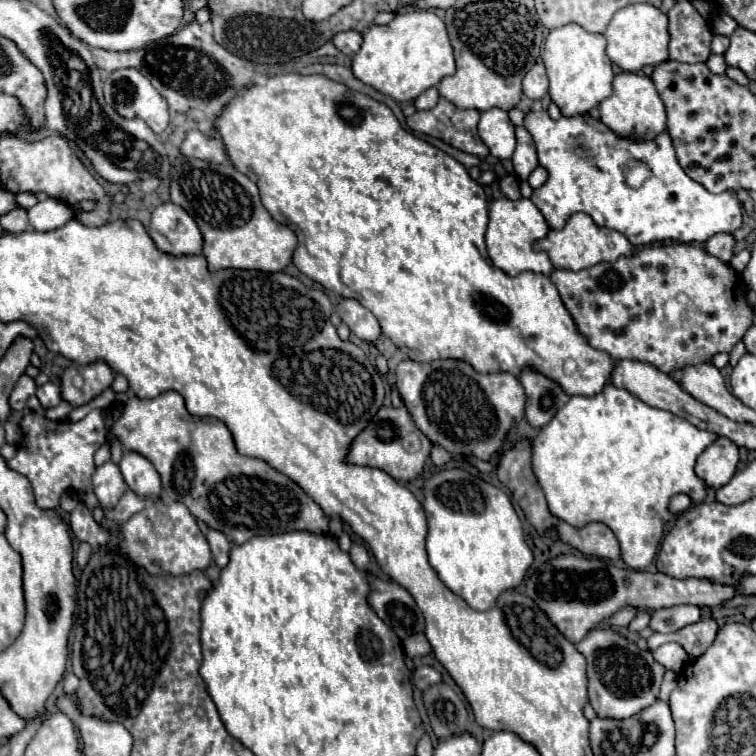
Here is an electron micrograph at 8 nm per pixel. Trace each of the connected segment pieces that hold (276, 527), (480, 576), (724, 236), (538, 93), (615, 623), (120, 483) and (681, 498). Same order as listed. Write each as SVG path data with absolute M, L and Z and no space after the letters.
M166 391L156 399L148 399L148 401L132 395L124 405L122 415L110 425L108 435L110 439L116 439L126 451L136 451L146 459L150 459L150 463L158 469L162 477L166 499L184 503L198 521L204 521L210 529L224 533L234 545L246 543L256 535L278 535L294 529L308 531L314 535L328 533L326 515L316 503L300 503L300 487L292 479L272 469L262 459L240 455L234 447L234 439L228 427L214 417L212 419L192 417L184 407L182 395L178 395L176 391Z
M452 467L438 471L424 485L424 511L428 519L428 535L426 535L426 551L430 557L430 565L436 569L440 579L448 585L450 591L460 595L470 607L478 611L486 611L496 603L500 593L508 589L516 589L528 567L532 565L532 551L524 541L522 523L508 499L508 495L482 481L480 477L468 473L462 467Z
M718 233L706 241L706 251L710 255L718 257L722 263L730 265L730 259L734 255L734 243L736 243L736 239L732 233Z
M538 61L522 79L522 93L530 99L542 99L548 93L548 79L544 71L544 63Z
M626 607L626 609L620 609L616 615L612 615L612 617L608 619L608 623L610 623L612 627L626 627L626 625L632 621L634 615L636 615L636 609Z
M108 461L94 471L92 489L104 507L114 507L118 503L118 499L128 491L128 485L124 483L120 467L116 463Z
M676 495L672 501L670 501L670 511L672 513L682 513L682 511L686 511L690 507L690 497L688 495Z

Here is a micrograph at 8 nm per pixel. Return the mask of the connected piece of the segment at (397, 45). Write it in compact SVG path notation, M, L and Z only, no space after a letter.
M408 11L396 15L388 25L370 25L362 37L364 41L352 57L354 77L398 103L414 101L428 87L438 85L442 77L456 71L446 25L432 11Z

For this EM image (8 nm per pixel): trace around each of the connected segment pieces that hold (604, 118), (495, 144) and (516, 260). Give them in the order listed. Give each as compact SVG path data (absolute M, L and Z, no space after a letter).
M618 73L612 81L612 95L600 103L600 121L620 137L634 137L636 141L652 141L666 131L664 103L650 81L642 73Z
M488 109L480 115L477 126L480 139L486 143L490 153L498 159L510 159L516 147L514 139L514 125L506 111L502 109Z
M496 199L490 205L490 223L486 231L486 247L492 263L502 269L508 275L518 275L522 271L534 271L534 273L544 273L550 275L554 271L554 265L550 263L546 253L536 253L532 249L534 241L546 237L550 231L544 215L538 211L538 207L530 199Z

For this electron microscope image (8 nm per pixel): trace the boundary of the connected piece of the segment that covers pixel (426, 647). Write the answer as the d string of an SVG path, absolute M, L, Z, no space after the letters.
M416 633L416 635L410 635L408 639L404 639L404 649L406 649L406 655L428 655L430 653L430 643L426 639L424 633Z

